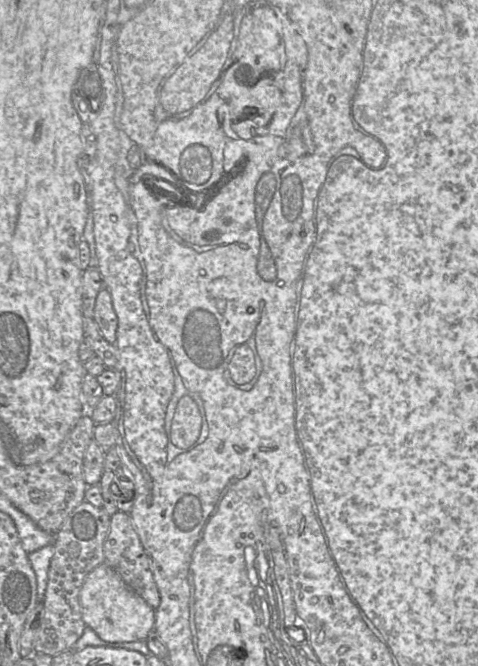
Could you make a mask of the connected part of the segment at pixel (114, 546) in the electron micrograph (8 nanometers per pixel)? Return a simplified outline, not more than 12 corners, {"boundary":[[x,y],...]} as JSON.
{"boundary":[[129,514],[110,516],[103,551],[129,588],[156,610],[152,562]]}

